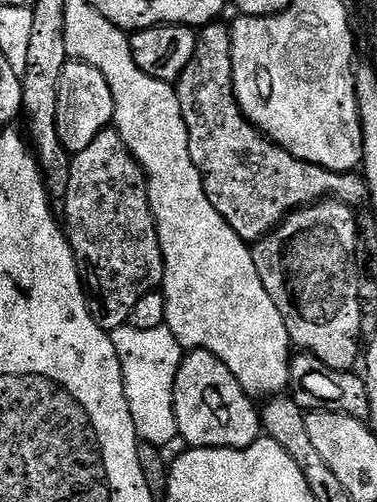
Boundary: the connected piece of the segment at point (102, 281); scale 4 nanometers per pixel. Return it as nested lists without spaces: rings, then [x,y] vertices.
[[[114,129],[101,132],[89,149],[83,149],[73,156],[69,169],[69,189],[61,201],[61,207],[67,242],[75,254],[83,290],[87,293],[87,308],[93,321],[97,321],[101,330],[108,333],[128,326],[137,301],[162,284],[163,254],[147,196],[147,174]]]

